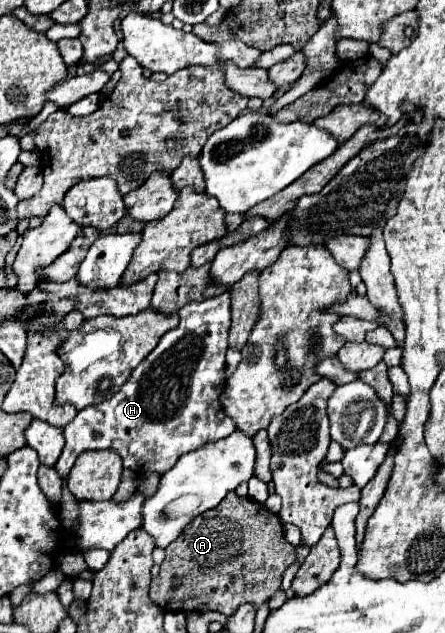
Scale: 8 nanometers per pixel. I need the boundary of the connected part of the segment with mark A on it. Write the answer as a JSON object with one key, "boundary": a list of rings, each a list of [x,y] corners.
{"boundary":[[[235,491],[225,496],[217,510],[199,514],[195,522],[191,522],[189,528],[181,532],[177,542],[171,542],[165,548],[165,552],[167,556],[161,564],[161,572],[157,578],[151,580],[149,598],[165,612],[215,610],[227,616],[231,616],[233,610],[237,610],[237,606],[241,606],[243,602],[251,602],[255,608],[267,602],[281,588],[281,576],[285,568],[291,566],[295,560],[295,546],[285,540],[279,516],[251,498],[239,498]]]}

